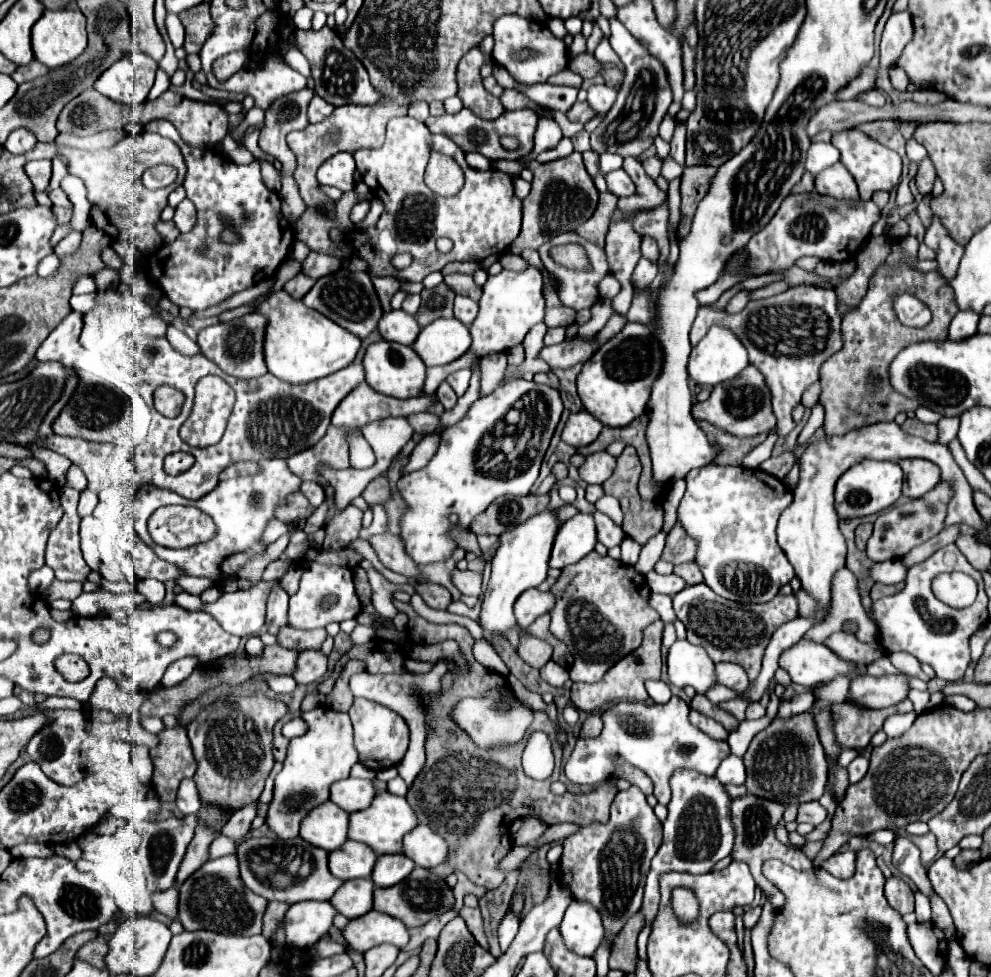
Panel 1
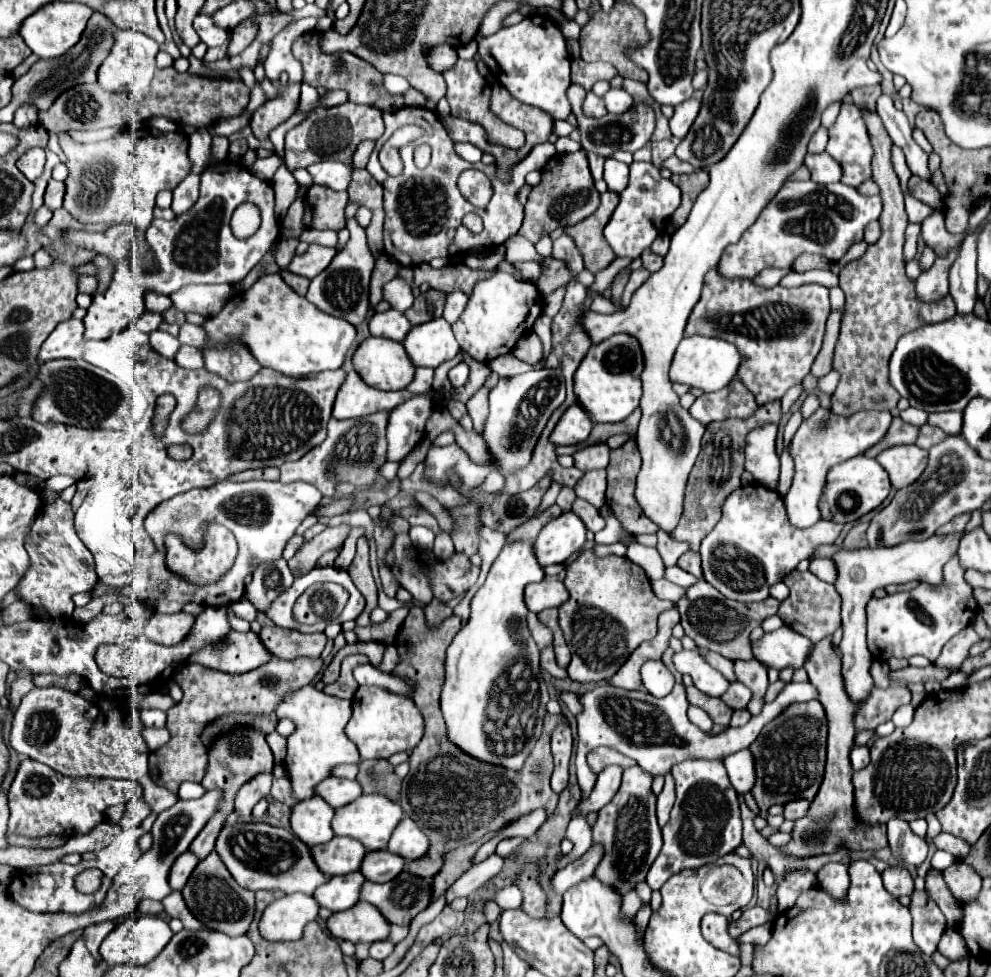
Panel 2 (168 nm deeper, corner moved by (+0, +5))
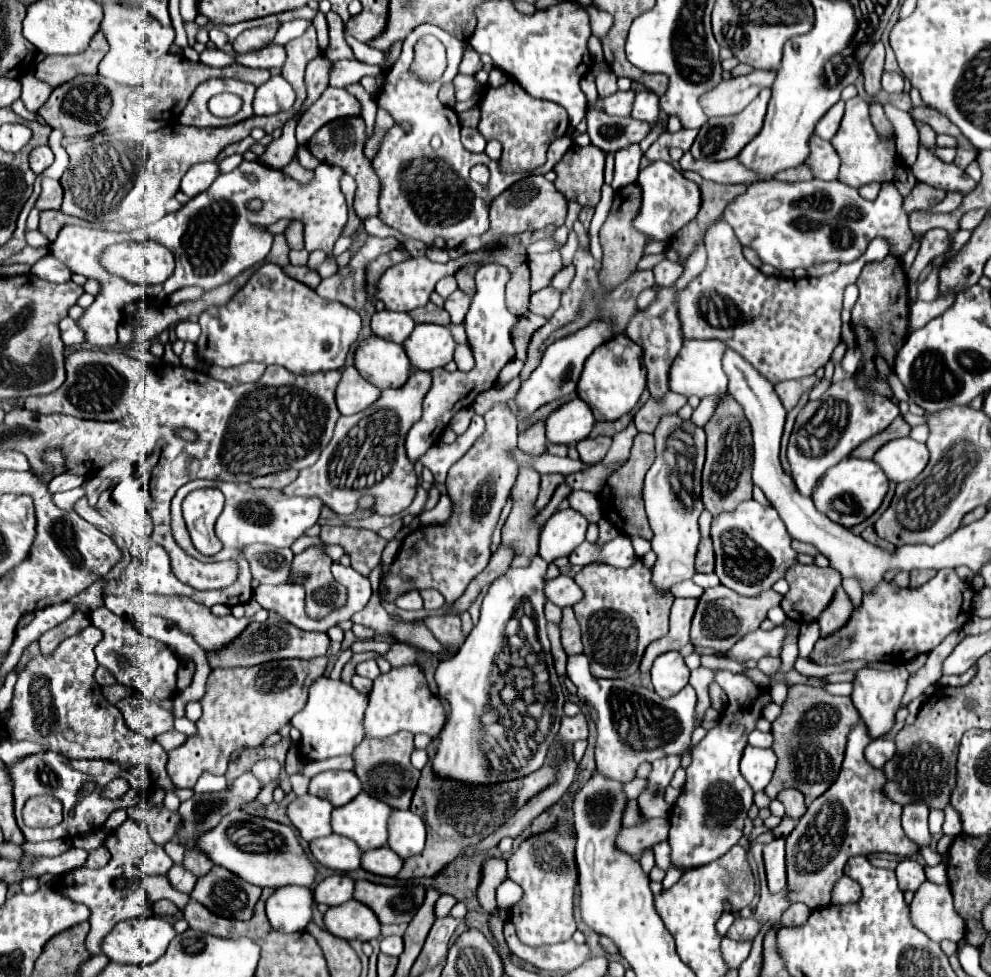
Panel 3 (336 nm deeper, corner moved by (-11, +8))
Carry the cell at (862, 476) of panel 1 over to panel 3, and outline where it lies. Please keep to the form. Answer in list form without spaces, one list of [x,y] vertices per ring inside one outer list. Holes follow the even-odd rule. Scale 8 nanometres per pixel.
[[[849,456],[847,460],[841,460],[839,464],[835,464],[825,472],[825,476],[815,486],[811,498],[815,502],[815,508],[819,508],[819,512],[823,512],[827,518],[831,518],[841,526],[851,528],[867,520],[881,506],[883,496],[887,494],[887,484],[889,480],[885,472],[873,460],[861,460]]]

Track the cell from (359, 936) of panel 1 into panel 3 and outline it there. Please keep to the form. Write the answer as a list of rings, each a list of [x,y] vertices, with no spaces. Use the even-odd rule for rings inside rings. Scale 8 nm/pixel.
[[[357,900],[347,904],[331,906],[323,916],[327,932],[343,940],[363,940],[369,942],[381,934],[381,924],[375,920],[371,908]]]

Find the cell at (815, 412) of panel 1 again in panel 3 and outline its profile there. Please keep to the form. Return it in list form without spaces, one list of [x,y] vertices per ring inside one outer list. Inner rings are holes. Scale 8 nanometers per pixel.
[[[849,348],[845,358],[843,358],[843,368],[849,376],[853,376],[859,368],[859,362],[861,362],[861,350],[859,348]]]

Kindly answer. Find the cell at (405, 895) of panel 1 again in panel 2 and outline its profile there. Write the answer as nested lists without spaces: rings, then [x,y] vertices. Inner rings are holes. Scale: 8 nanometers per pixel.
[[[402,871],[388,883],[366,881],[360,899],[378,907],[390,923],[410,925],[410,921],[432,903],[432,879]]]

